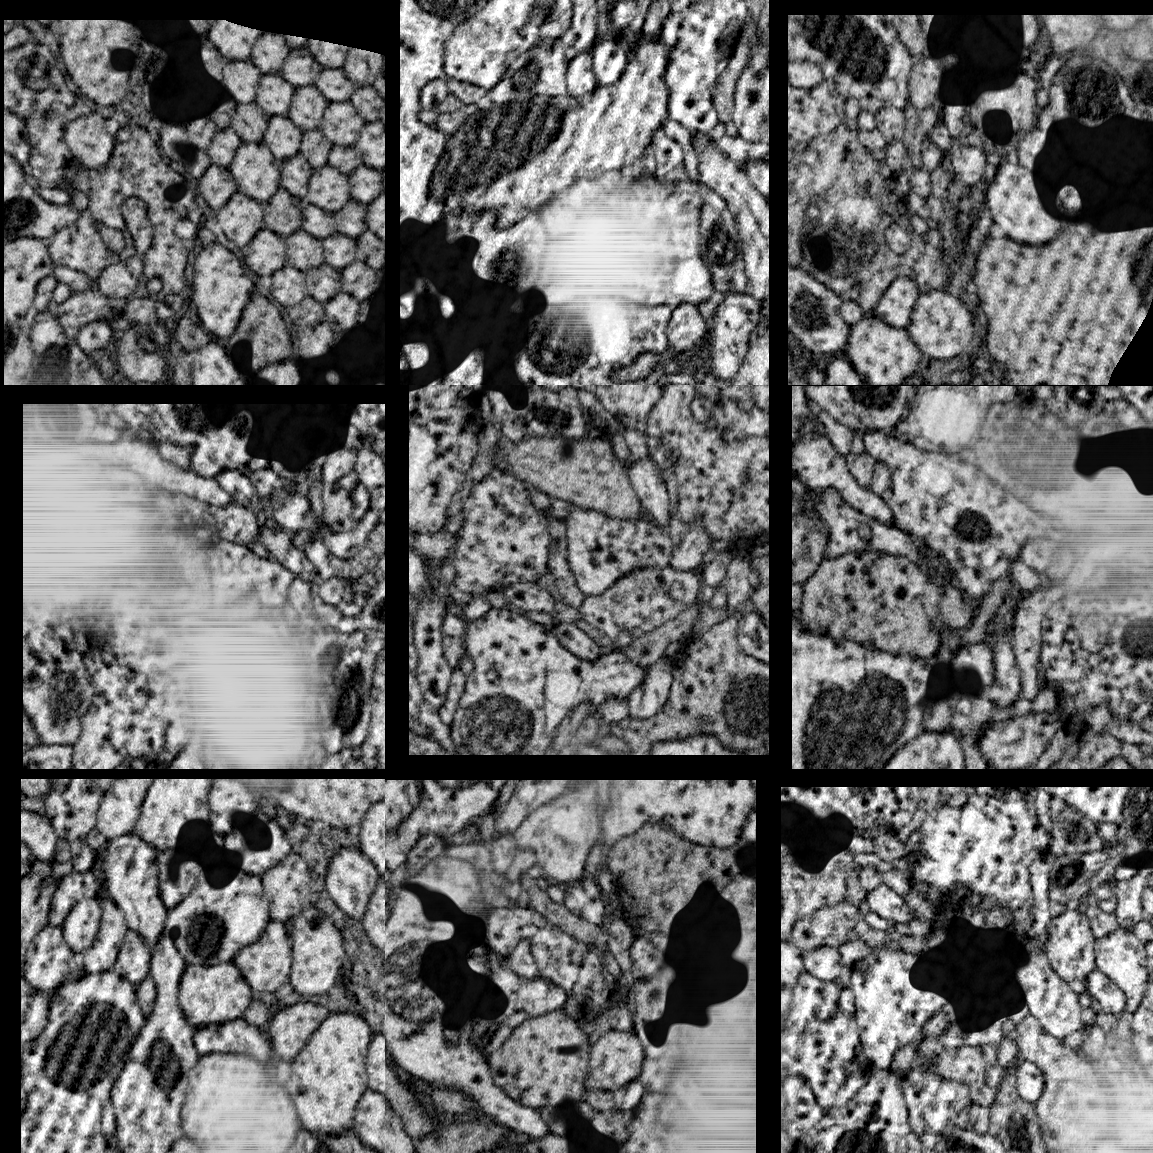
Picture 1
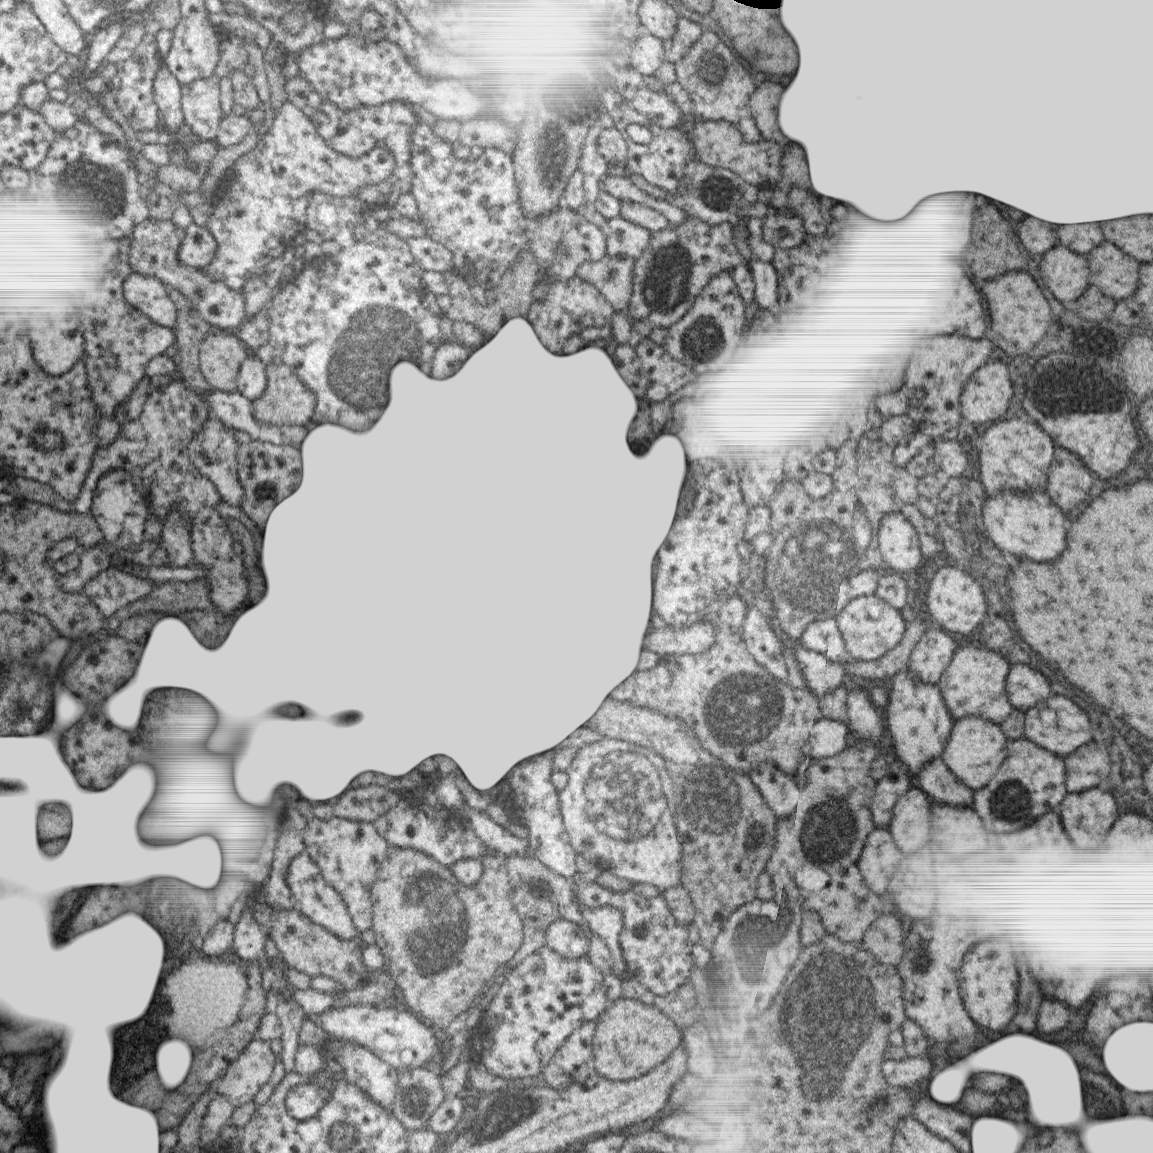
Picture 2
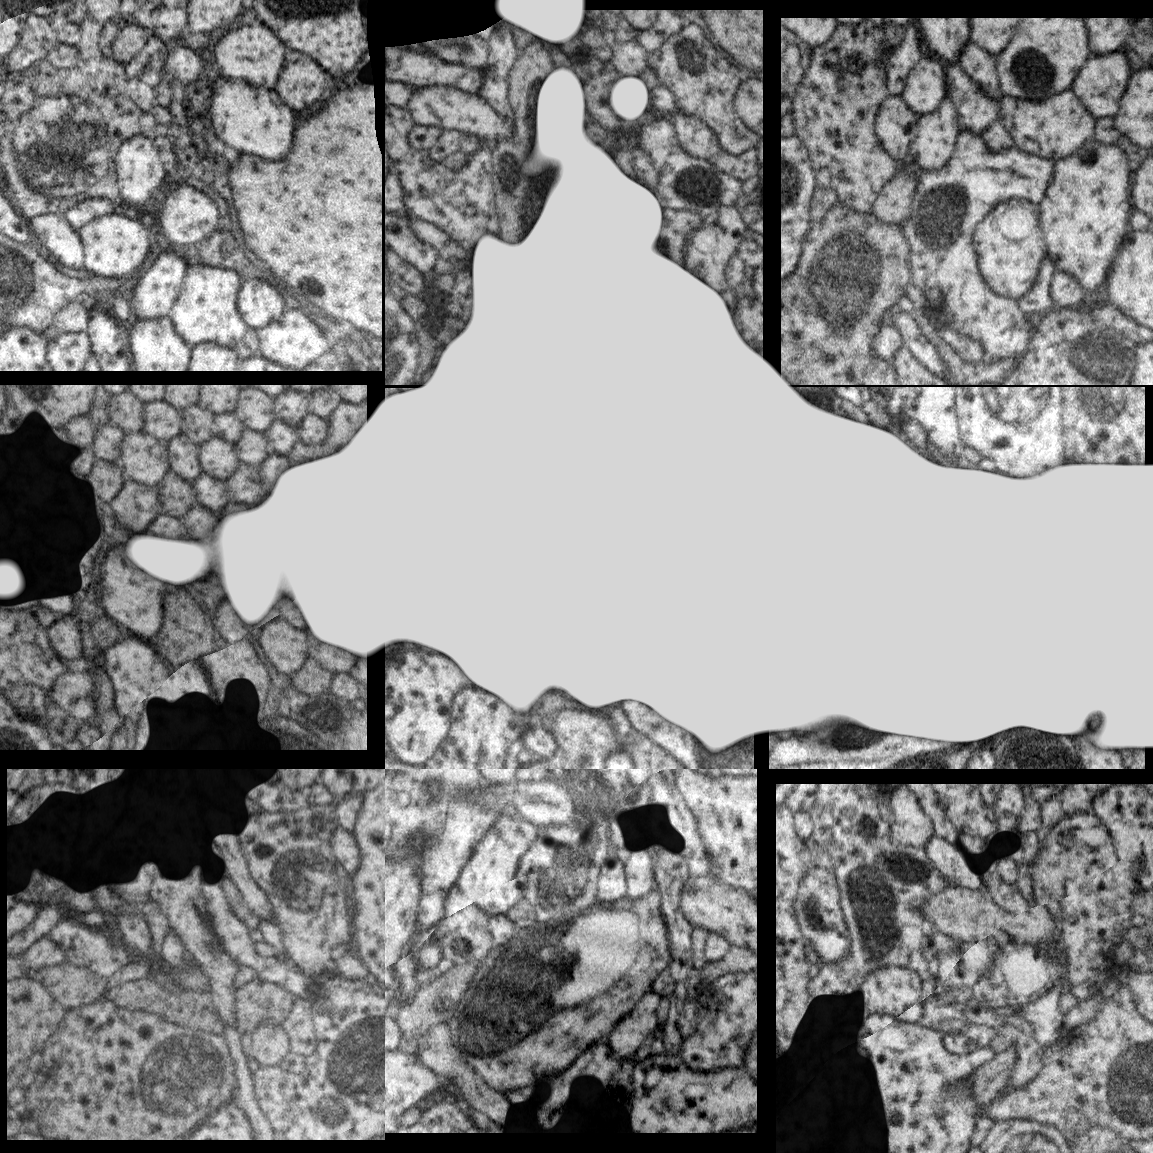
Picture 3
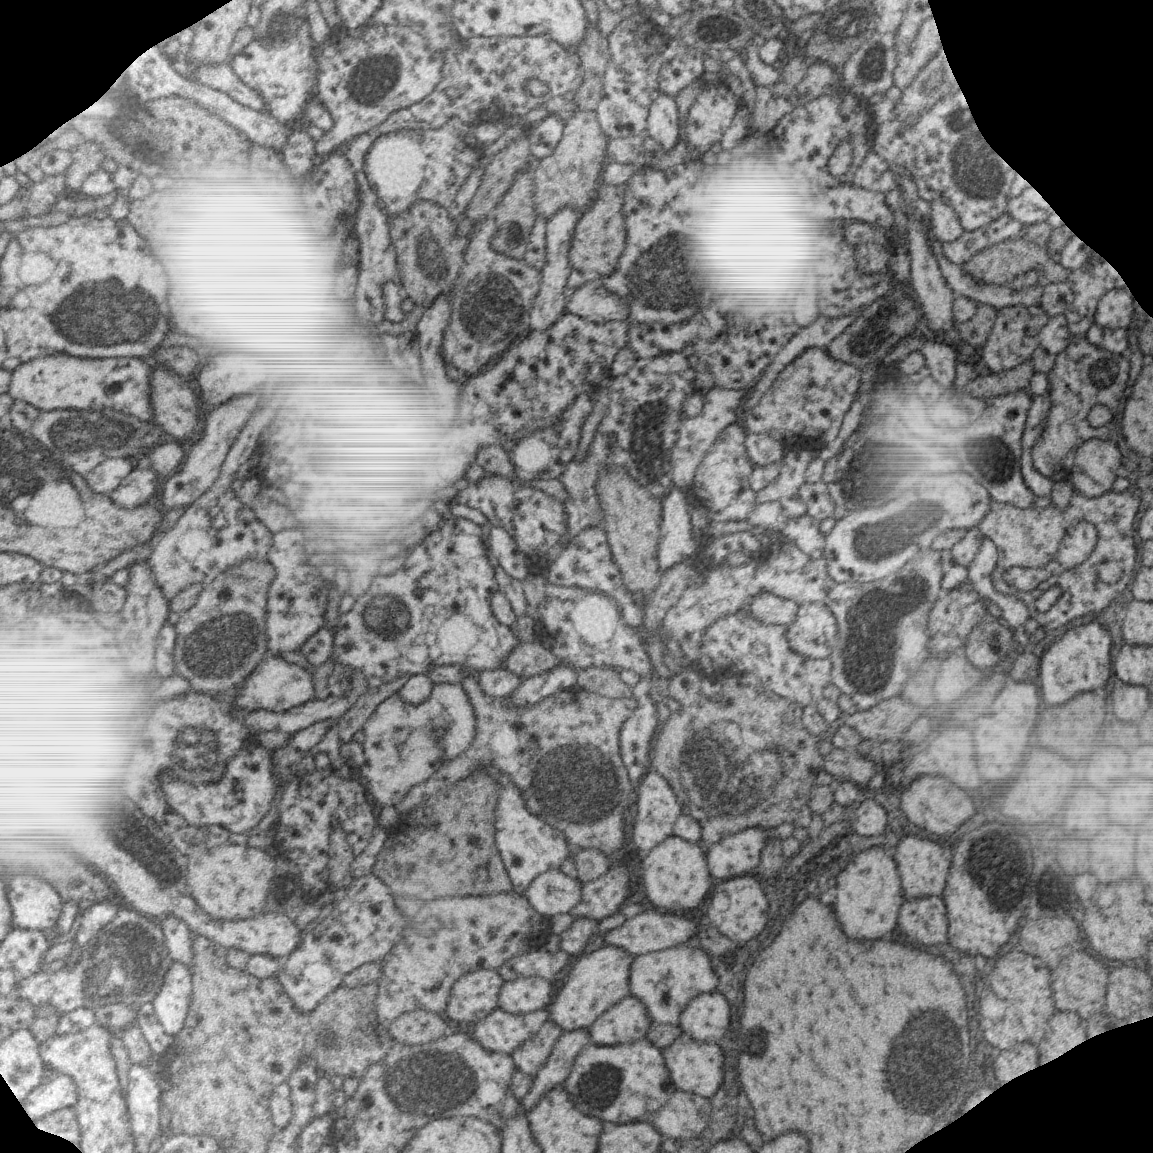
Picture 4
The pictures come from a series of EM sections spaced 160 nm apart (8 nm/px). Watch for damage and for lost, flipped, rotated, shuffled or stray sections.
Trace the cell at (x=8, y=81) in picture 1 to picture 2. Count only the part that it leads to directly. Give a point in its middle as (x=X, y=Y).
(x=721, y=90)

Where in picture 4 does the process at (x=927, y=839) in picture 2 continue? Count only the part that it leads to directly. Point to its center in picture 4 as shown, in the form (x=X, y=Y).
(x=526, y=995)

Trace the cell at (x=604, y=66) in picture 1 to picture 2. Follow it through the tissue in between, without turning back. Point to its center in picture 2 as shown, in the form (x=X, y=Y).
(x=249, y=940)

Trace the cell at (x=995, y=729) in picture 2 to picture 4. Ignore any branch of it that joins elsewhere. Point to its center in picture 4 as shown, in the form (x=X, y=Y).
(x=628, y=1021)

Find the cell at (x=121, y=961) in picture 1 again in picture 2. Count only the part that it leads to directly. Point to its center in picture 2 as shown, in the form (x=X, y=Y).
(x=959, y=832)

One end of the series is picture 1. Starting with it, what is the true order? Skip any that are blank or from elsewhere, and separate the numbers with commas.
1, 4, 3, 2

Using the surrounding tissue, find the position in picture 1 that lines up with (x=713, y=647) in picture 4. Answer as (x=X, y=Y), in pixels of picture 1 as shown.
(x=747, y=513)

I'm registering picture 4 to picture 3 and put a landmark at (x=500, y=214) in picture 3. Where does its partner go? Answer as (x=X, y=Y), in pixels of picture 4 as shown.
(x=859, y=316)

